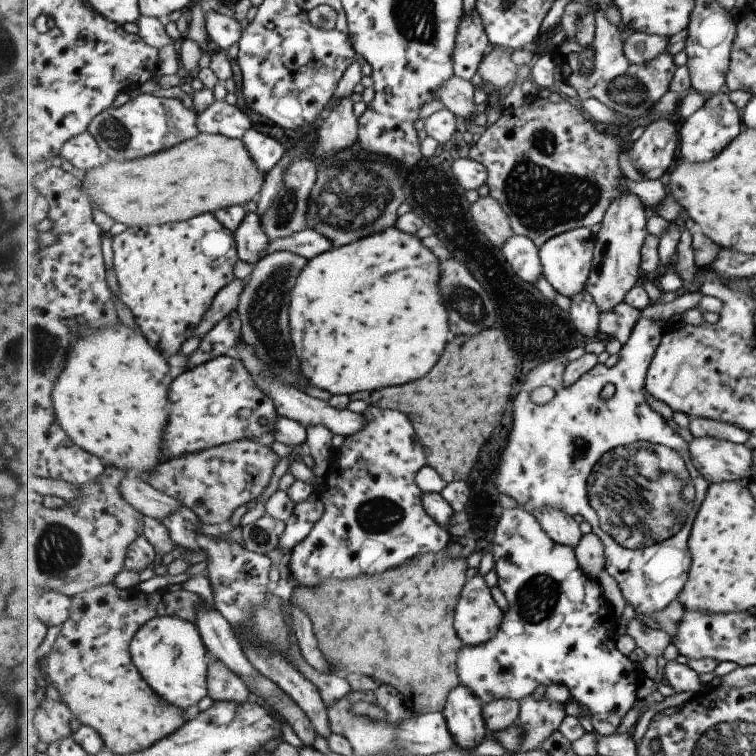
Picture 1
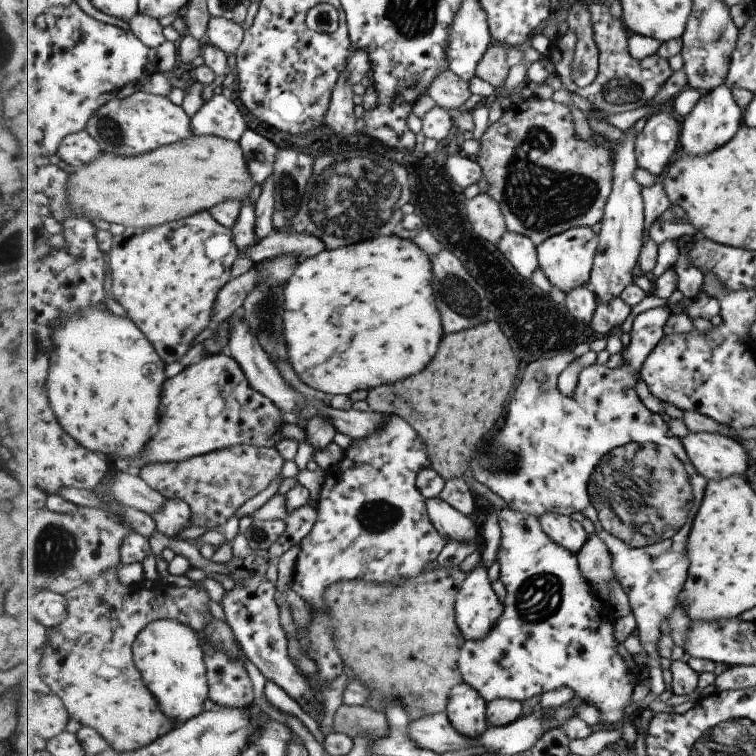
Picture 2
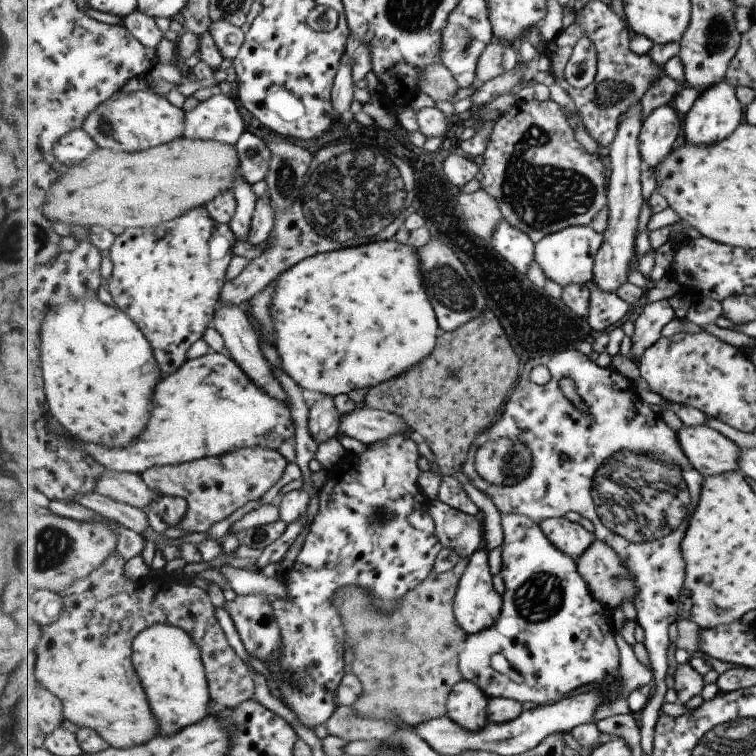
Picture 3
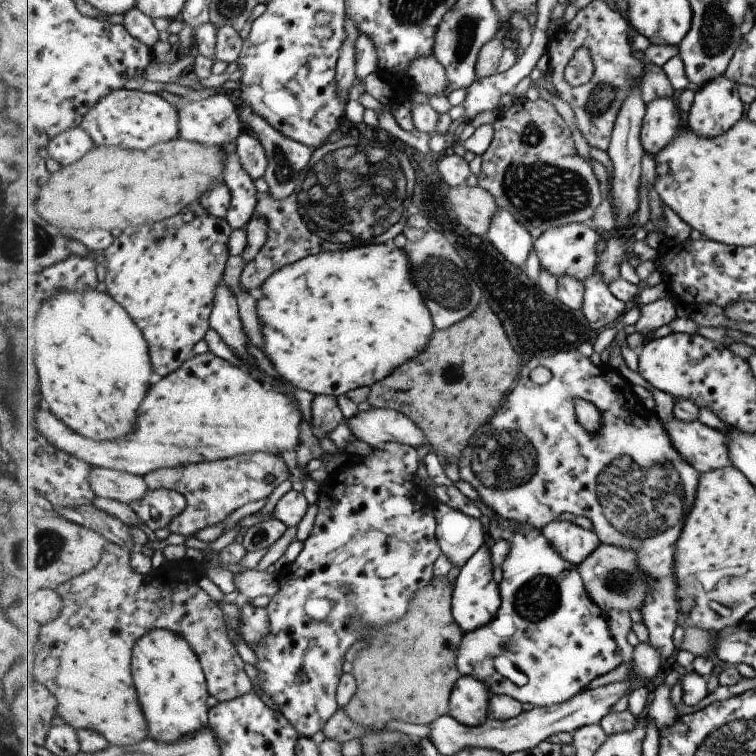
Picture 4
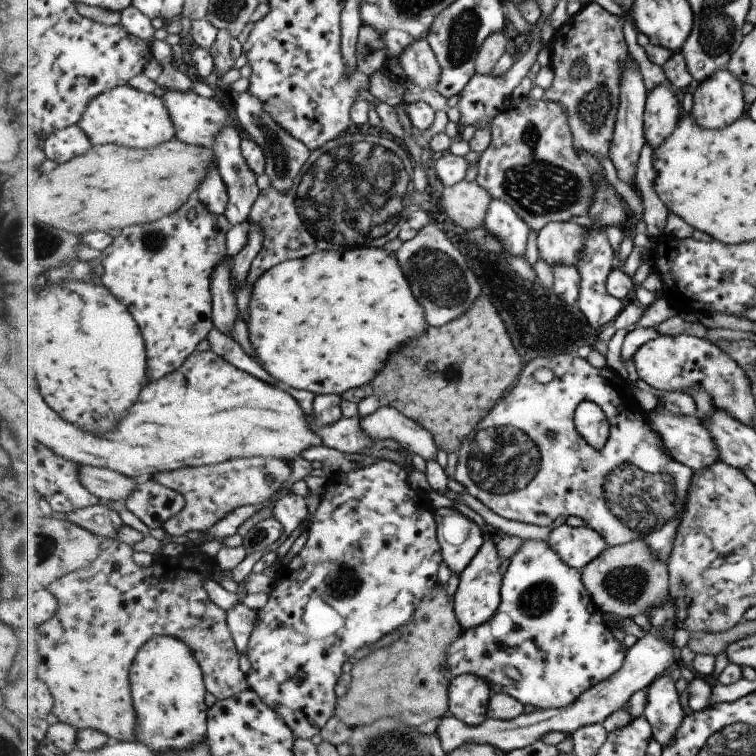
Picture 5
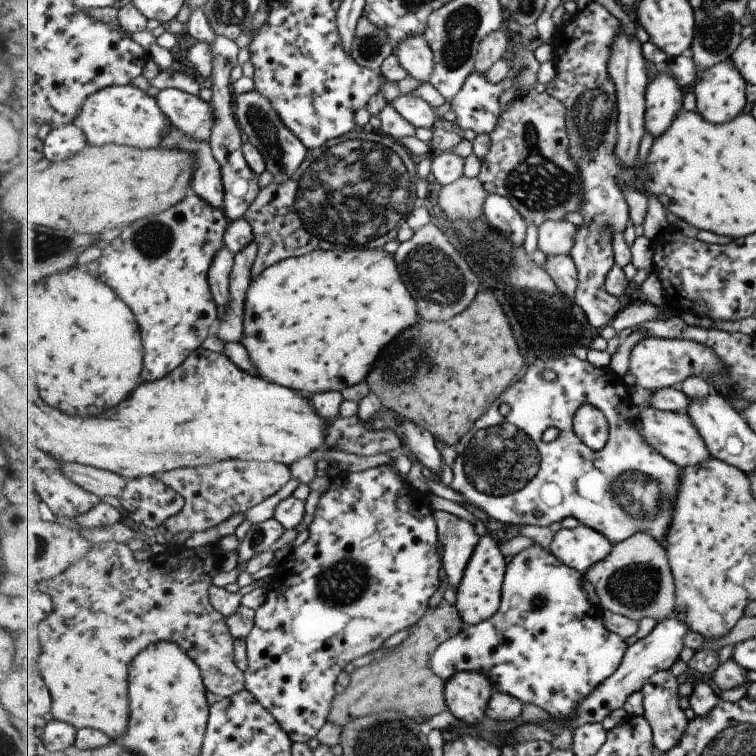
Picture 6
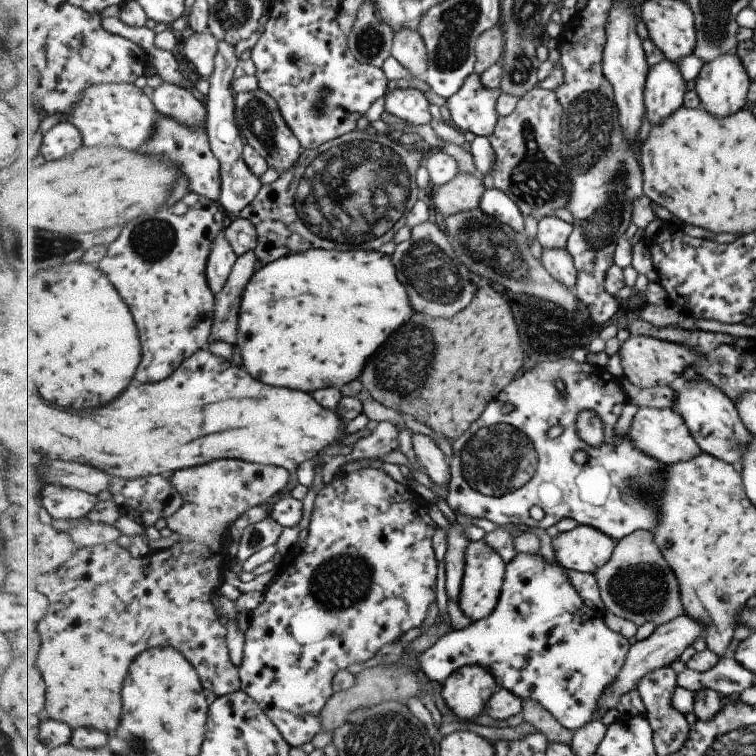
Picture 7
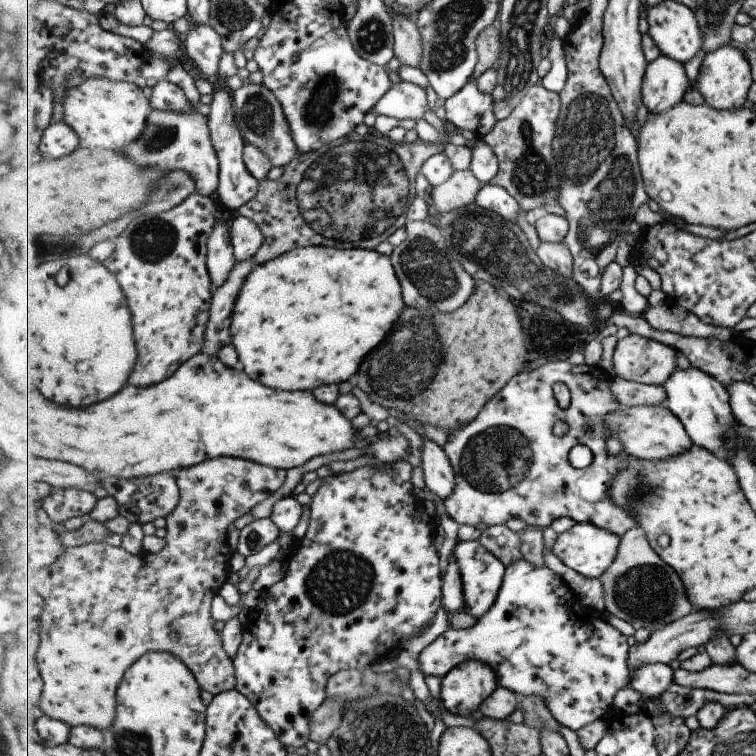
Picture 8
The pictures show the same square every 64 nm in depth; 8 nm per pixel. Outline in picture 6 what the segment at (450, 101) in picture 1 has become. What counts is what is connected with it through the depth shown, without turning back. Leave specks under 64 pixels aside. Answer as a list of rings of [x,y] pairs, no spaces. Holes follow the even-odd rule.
[[[424,35],[405,38],[396,46],[395,55],[408,75],[419,82],[431,82],[435,70],[435,56]]]

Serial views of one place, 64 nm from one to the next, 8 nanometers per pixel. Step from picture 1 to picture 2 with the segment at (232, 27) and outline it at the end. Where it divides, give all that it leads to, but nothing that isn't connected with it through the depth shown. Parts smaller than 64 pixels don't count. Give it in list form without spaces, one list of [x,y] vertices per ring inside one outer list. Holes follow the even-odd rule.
[[[213,16],[208,24],[206,41],[221,48],[228,55],[236,54],[239,46],[243,44],[246,30],[242,25],[227,18]]]

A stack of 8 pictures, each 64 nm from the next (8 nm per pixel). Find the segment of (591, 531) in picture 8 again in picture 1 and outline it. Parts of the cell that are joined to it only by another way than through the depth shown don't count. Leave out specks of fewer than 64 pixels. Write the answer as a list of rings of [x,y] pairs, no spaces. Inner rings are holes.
[[[547,506],[537,510],[534,515],[554,541],[574,549],[579,546],[584,534],[579,528],[579,522],[573,516],[569,516],[563,510],[557,510],[557,508],[549,509]]]

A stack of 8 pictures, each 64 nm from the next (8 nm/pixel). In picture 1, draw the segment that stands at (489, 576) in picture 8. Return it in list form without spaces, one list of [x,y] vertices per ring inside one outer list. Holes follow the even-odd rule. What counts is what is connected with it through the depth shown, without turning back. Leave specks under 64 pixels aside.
[[[479,574],[471,578],[465,584],[464,591],[461,593],[461,598],[456,608],[455,625],[457,634],[463,640],[464,646],[481,646],[481,644],[493,640],[493,637],[497,636],[501,624],[503,624],[503,619],[503,610],[497,606],[485,576]]]

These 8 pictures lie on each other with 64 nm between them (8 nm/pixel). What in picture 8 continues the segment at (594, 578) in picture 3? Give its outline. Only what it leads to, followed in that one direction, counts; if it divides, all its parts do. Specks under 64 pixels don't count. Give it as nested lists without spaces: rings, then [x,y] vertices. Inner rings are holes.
[[[641,527],[621,537],[617,558],[600,579],[605,588],[605,611],[629,622],[635,630],[649,628],[654,633],[696,611],[681,576],[657,554]]]

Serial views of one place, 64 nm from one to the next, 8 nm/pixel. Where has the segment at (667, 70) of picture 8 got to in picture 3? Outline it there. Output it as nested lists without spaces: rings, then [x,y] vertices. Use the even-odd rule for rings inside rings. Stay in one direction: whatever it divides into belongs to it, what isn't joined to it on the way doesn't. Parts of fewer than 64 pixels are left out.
[[[666,104],[644,118],[639,136],[639,152],[649,169],[656,169],[676,149],[679,113],[674,105]]]

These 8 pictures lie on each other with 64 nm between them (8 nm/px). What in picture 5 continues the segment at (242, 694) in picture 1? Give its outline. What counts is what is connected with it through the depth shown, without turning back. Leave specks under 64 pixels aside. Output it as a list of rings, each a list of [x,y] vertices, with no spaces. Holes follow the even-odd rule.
[[[102,539],[98,560],[48,586],[59,600],[59,610],[33,633],[36,641],[34,653],[27,658],[33,674],[47,684],[55,698],[52,718],[78,729],[97,729],[107,734],[111,742],[135,740],[139,718],[135,718],[137,712],[130,682],[132,664],[137,652],[153,636],[169,634],[188,644],[204,669],[208,691],[217,701],[240,695],[250,688],[248,675],[239,666],[240,652],[236,650],[235,640],[227,626],[227,612],[211,602],[205,590],[205,582],[211,579],[212,573],[217,573],[212,565],[216,558],[204,553],[199,556],[185,554],[175,558],[162,557],[143,567],[137,566],[133,554],[135,550],[130,544],[117,539]]]

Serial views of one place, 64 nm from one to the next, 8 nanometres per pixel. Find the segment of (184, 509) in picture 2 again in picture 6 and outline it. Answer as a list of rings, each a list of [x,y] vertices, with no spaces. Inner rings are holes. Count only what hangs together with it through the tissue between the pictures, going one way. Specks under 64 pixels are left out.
[[[158,475],[129,479],[129,484],[125,486],[123,494],[119,497],[122,510],[125,510],[130,518],[147,528],[156,529],[161,524],[166,524],[166,520],[183,510],[185,499],[174,488],[167,486]]]

